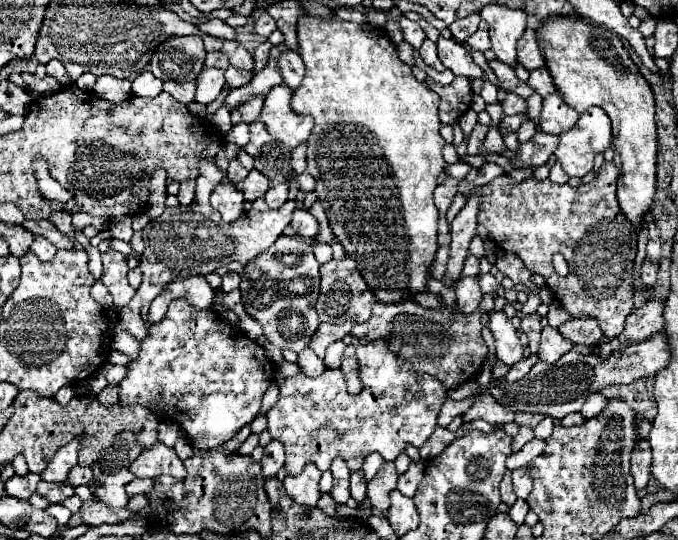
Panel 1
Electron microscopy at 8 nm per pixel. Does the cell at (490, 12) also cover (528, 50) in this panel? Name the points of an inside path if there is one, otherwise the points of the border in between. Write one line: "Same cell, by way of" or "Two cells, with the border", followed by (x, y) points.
Two cells, with the border (516, 64), (517, 41), (523, 36), (523, 33), (525, 33), (527, 28)

